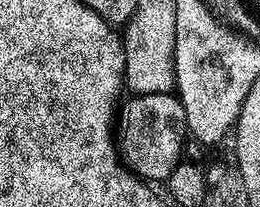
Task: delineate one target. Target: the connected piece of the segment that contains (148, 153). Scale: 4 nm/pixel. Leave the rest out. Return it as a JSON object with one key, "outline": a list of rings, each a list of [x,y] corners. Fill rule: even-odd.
{"outline":[[[174,93],[128,98],[127,107],[125,102],[121,110],[122,157],[140,178],[151,184],[162,183],[185,158],[185,147],[189,141],[185,108]]]}

